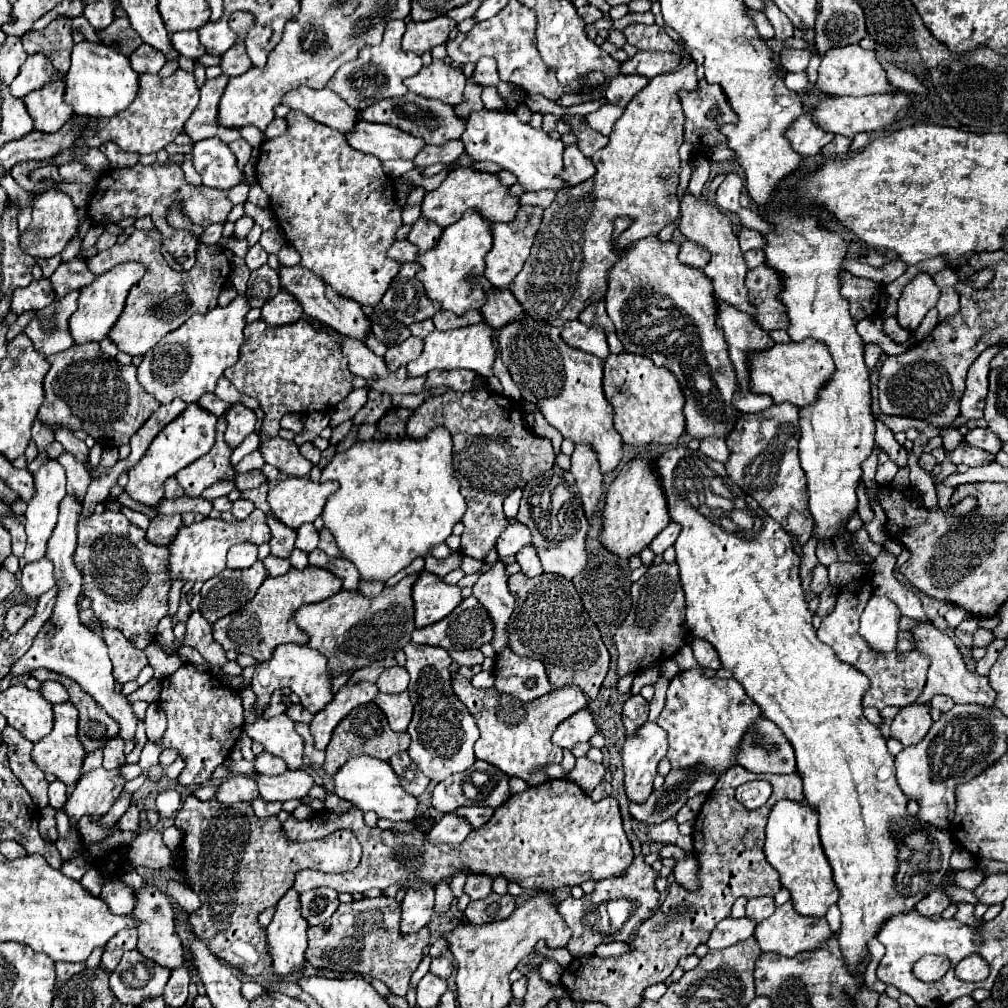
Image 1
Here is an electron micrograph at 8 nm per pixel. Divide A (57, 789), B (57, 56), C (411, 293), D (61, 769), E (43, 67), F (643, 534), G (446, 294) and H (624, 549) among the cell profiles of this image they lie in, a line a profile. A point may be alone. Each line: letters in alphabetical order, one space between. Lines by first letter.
A
B
C
D
E
F H
G

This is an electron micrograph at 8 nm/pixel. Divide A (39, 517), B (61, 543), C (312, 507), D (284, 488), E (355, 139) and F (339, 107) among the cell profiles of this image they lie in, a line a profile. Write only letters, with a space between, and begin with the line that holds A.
A
B
C D
E
F

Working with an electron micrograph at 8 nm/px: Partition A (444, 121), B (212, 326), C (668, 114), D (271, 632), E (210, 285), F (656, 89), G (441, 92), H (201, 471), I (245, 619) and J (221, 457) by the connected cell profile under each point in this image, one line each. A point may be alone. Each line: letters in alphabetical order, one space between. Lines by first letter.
A
B
C F
D I
E
G
H J

